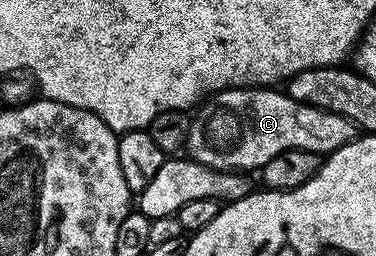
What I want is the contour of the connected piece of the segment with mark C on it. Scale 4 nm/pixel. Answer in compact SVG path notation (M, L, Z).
M228 87L207 96L195 108L186 155L215 171L252 173L286 149L306 149L324 157L357 135L357 127L346 117L294 101L283 90Z

